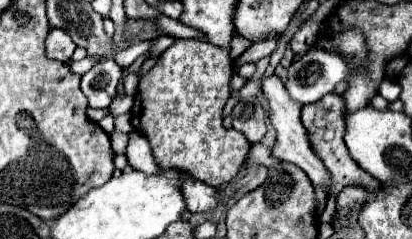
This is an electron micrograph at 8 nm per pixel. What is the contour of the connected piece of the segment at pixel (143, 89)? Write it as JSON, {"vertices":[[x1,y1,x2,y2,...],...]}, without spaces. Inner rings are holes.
{"vertices":[[175,39,175,43,159,55,155,67,141,75,131,125,149,139,157,165,165,169,181,167,181,171,213,187,237,175,249,151,249,141,239,131,221,125,231,75,233,61,229,59,229,49,199,39]]}

